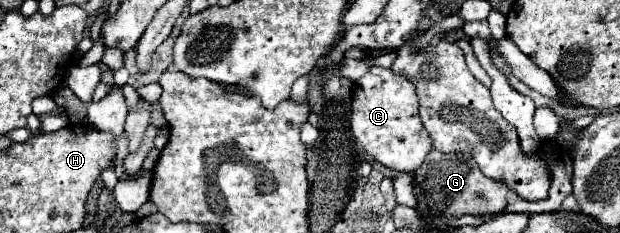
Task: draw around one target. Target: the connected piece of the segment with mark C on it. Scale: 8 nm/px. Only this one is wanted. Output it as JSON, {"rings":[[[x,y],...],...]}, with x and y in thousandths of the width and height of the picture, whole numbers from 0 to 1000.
{"rings":[[[597,288],[597,305],[574,348],[565,545],[587,648],[635,734],[671,742],[697,648],[697,597],[674,511],[674,425],[665,356],[619,288]]]}

